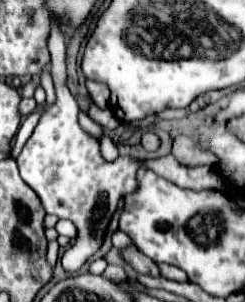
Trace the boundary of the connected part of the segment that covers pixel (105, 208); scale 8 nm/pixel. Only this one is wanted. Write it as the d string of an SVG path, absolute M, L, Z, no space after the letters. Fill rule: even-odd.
M57 22L51 24L49 52L51 52L51 74L57 90L57 102L43 112L31 138L25 142L21 154L17 156L17 166L21 178L41 198L45 212L55 214L57 218L71 220L77 226L77 238L73 246L69 246L63 254L63 268L67 272L77 272L95 252L101 250L107 226L115 210L119 208L119 202L125 198L125 194L135 192L135 188L139 186L137 184L139 168L153 170L157 176L163 176L169 182L189 190L205 190L205 188L229 190L227 182L221 180L221 176L213 168L209 166L185 168L171 154L155 160L137 160L133 156L119 156L117 160L107 162L101 156L99 140L81 130L77 124L79 106L65 86L65 34Z

